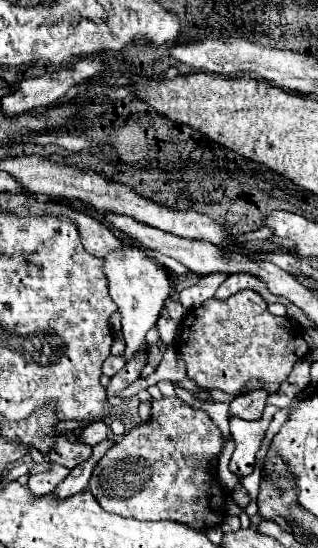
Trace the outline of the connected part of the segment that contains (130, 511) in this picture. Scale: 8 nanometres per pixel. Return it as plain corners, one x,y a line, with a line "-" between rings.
163,396
161,400
153,400
149,422
129,430
121,442
107,450
101,462
93,468
89,480
89,492
97,498
97,502
111,514
135,520
173,520
195,530
209,530
219,526
227,510
223,506
229,496
225,488
219,484
217,474
213,472
213,460
223,450
221,430
213,424
207,412
193,408
177,396

